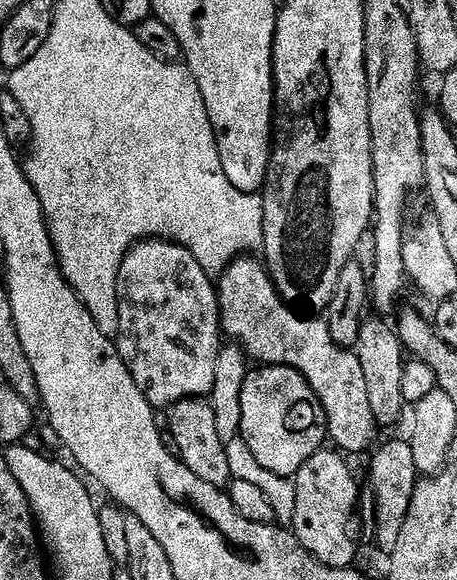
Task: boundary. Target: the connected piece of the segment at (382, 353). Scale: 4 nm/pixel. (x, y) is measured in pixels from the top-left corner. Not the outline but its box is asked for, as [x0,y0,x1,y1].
[354,316,406,427]

